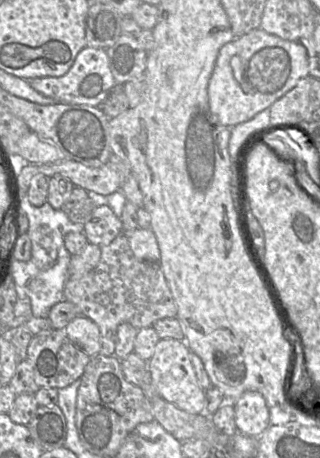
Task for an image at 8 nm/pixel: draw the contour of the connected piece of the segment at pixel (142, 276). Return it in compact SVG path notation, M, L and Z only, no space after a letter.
M121 233L110 244L101 247L101 257L97 266L80 278L67 278L64 285L65 300L75 304L82 316L94 321L100 331L100 354L114 356L116 331L120 324L129 323L135 328L153 326L163 318L176 318L177 306L168 287L159 263L139 261L131 251L127 234Z

